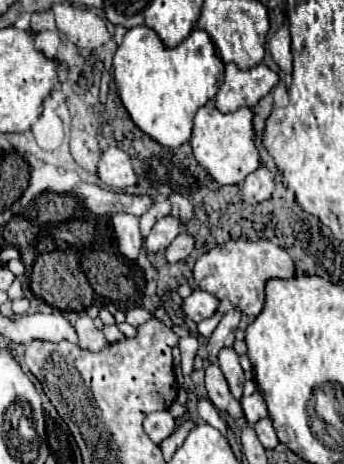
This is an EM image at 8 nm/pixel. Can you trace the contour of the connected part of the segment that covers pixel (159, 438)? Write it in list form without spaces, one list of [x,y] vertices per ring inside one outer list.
[[[163,410],[163,412],[151,412],[147,414],[145,422],[143,422],[143,428],[147,432],[147,436],[155,442],[155,444],[161,444],[165,438],[169,438],[175,430],[175,420],[173,416]]]

